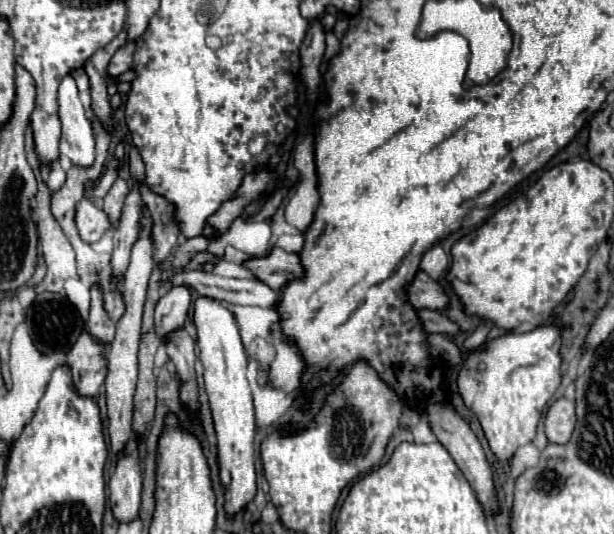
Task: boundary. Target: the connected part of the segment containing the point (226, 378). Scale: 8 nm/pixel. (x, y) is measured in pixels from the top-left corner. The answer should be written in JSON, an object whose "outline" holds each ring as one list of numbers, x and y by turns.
{"outline":[[199,297,195,301,193,321,197,327,201,361,205,367,205,389,213,411,221,467,219,475,225,487,225,511,229,515,235,515,255,497,255,413,251,387,247,383,247,357,235,317,225,307,225,303,209,297]]}

